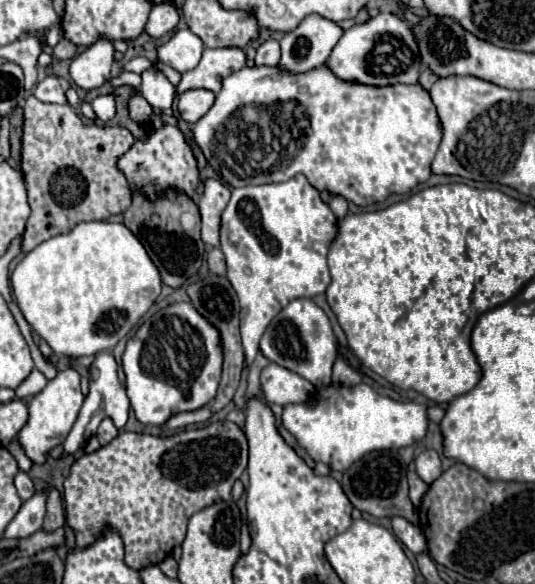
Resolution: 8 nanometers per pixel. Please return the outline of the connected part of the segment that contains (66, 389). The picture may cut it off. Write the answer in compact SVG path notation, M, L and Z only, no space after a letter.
M66 368L66 370L60 370L56 374L56 378L48 380L46 388L40 390L28 404L28 410L30 410L30 418L26 422L26 426L20 430L18 434L18 442L20 446L24 448L26 456L36 462L36 464L42 464L44 458L48 456L48 450L62 444L72 428L72 424L76 422L76 416L82 408L82 402L84 402L84 394L80 390L80 372L76 372L74 368Z

